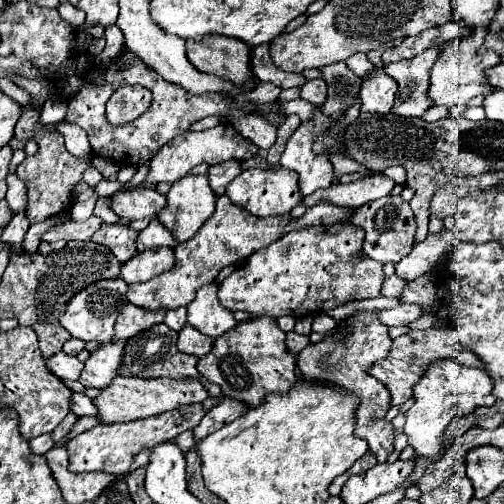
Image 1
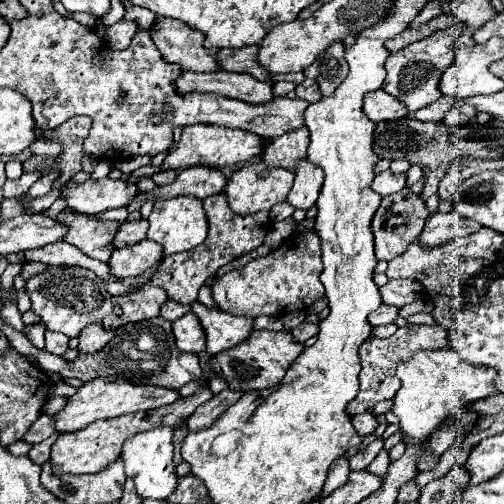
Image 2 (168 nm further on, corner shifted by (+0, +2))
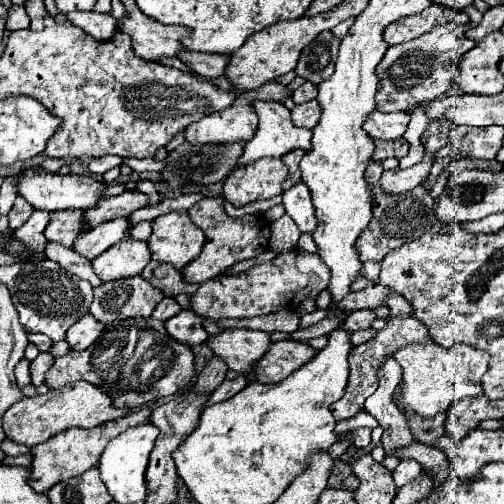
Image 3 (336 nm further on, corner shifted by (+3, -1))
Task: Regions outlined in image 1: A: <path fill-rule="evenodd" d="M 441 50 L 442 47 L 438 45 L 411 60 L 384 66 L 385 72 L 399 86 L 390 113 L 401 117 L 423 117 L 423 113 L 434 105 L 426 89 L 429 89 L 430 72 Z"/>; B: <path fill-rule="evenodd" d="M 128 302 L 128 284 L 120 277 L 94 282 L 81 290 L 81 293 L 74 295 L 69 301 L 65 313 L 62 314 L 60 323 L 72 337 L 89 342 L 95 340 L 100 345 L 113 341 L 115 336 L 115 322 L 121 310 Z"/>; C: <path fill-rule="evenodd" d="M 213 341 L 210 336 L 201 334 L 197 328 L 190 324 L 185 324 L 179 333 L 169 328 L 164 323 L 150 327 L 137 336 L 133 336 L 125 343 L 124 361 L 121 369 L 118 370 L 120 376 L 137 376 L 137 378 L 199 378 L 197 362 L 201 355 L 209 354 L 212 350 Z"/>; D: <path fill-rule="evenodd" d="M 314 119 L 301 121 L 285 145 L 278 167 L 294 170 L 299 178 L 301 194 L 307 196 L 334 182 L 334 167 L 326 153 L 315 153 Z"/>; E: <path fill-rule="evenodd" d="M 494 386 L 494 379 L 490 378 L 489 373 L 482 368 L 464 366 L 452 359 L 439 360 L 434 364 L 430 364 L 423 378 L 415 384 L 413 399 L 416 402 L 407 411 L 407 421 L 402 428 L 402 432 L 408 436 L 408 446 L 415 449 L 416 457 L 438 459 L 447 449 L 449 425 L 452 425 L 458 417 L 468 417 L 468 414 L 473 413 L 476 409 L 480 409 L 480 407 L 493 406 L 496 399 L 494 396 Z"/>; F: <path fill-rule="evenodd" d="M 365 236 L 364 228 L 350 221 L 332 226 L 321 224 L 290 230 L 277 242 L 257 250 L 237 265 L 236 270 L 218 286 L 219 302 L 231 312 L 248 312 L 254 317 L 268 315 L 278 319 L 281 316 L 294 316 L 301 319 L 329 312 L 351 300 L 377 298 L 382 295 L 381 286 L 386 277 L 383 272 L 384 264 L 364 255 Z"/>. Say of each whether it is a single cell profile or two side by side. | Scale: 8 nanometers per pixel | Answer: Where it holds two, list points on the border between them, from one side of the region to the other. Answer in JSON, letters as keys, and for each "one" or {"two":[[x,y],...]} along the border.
{"A":"one","B":"one","C":{"two":[[178,333],[176,347],[181,352],[194,354],[198,357]]},"D":"one","E":"one","F":"one"}

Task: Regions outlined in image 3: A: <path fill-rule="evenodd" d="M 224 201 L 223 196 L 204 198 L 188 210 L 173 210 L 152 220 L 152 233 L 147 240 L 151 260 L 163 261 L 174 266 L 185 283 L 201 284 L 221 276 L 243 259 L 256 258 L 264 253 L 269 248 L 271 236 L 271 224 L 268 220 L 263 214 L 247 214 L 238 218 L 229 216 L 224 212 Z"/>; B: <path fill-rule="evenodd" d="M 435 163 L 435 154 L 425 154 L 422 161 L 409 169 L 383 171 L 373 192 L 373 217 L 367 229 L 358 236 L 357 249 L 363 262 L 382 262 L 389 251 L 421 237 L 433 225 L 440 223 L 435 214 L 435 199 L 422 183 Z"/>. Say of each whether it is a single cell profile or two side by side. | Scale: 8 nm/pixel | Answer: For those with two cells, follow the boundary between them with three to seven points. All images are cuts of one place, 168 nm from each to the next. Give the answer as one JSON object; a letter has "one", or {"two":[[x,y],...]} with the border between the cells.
{"A":{"two":[[188,210],[189,218],[202,228],[204,241],[201,251],[180,271]]},"B":{"two":[[420,186],[416,185],[403,193],[385,193],[377,187]]}}

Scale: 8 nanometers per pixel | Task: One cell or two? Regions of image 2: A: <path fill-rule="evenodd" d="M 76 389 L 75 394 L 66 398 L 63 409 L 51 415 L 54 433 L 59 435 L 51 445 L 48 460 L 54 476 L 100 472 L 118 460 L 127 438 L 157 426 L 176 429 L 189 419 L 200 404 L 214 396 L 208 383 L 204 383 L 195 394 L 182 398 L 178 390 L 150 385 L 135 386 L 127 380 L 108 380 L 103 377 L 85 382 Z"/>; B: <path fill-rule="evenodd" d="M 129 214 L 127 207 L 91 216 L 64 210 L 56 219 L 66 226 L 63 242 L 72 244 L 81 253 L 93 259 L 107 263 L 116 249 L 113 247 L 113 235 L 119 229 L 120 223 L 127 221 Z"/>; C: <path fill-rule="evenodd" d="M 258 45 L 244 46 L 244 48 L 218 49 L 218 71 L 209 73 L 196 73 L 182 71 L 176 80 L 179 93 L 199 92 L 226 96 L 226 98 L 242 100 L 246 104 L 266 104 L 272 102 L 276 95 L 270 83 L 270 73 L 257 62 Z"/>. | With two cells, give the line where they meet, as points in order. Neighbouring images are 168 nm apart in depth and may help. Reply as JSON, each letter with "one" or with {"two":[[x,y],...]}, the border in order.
{"A":{"two":[[180,397],[153,409],[126,413],[107,419],[97,419],[72,432],[59,435]]},"B":{"two":[[95,217],[108,220],[120,222]]},"C":{"two":[[218,70],[245,73],[252,75],[260,81],[269,81]]}}

